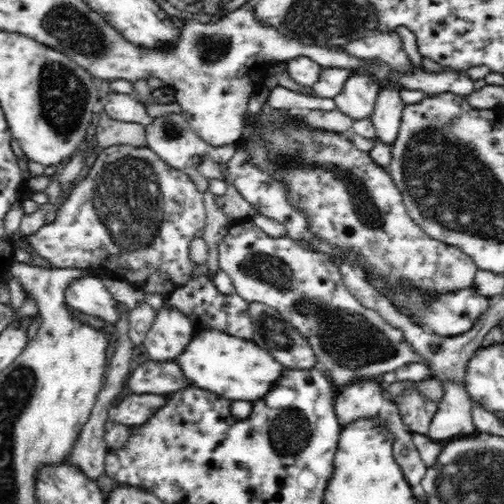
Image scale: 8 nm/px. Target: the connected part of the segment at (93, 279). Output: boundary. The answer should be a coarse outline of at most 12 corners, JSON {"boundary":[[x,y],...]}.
{"boundary":[[98,276],[70,282],[68,306],[115,324],[119,303]]}

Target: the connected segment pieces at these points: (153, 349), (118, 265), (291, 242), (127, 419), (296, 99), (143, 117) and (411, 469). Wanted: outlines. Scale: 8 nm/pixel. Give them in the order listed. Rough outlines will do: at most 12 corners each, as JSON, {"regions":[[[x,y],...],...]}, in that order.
{"regions":[[[175,306],[154,312],[143,340],[154,361],[175,362],[194,321]],[[149,147],[98,149],[53,223],[56,269],[189,283],[203,193]],[[233,224],[235,293],[311,342],[340,390],[426,359],[334,258]],[[130,393],[109,407],[108,420],[134,427],[163,396]],[[281,85],[270,89],[271,109],[336,109],[333,98],[305,95]],[[108,92],[104,109],[110,118],[153,121],[144,103],[128,94]],[[388,413],[395,459],[412,488],[426,465],[402,419]]]}

